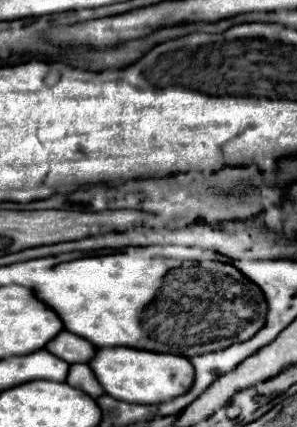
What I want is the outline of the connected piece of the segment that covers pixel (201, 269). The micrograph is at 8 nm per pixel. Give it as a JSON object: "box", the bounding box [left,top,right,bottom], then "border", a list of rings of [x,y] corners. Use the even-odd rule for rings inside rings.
{"box":[25,254,266,356],"border":[[[106,254],[62,262],[56,266],[56,270],[45,268],[45,276],[36,275],[43,275],[43,272],[38,274],[38,270],[32,270],[30,286],[25,287],[36,288],[34,294],[62,318],[64,328],[86,338],[96,348],[130,346],[152,352],[172,352],[178,356],[198,356],[204,354],[204,344],[210,346],[208,350],[222,350],[236,342],[236,330],[238,342],[252,338],[264,326],[266,318],[266,300],[262,290],[254,282],[244,278],[234,266],[216,260],[176,262],[168,258],[134,258],[128,254]]]}

